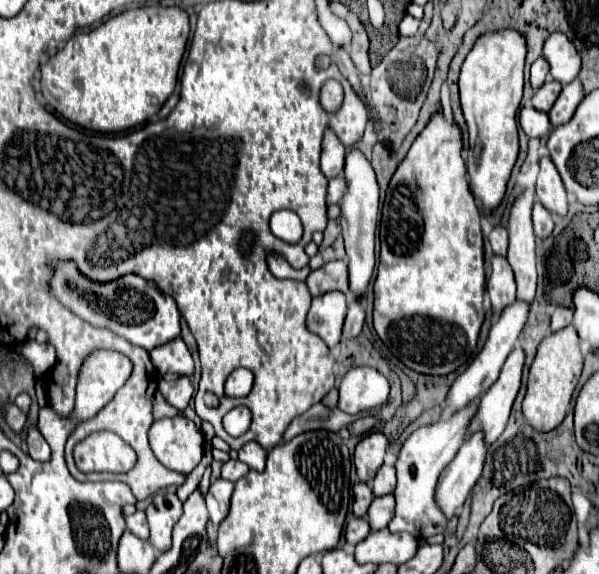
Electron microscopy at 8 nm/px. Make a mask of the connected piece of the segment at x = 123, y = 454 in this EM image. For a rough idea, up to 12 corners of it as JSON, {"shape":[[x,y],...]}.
{"shape":[[112,431],[74,447],[84,473],[125,473],[136,453]]}

